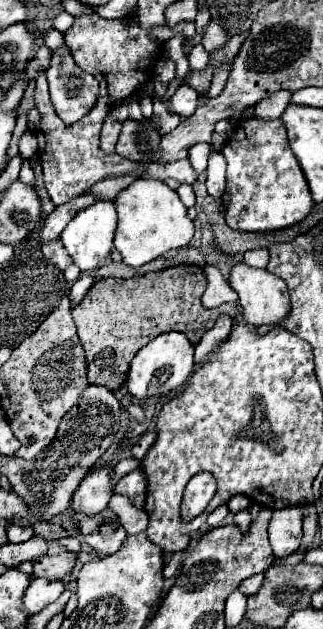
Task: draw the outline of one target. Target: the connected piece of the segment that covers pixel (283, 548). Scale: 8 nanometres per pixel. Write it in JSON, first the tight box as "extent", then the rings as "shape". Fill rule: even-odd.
{"extent":[269,508,303,560],"shape":[[[283,508],[275,510],[269,520],[269,542],[273,548],[275,558],[285,560],[291,556],[301,544],[301,524],[303,524],[303,510],[301,508]]]}

